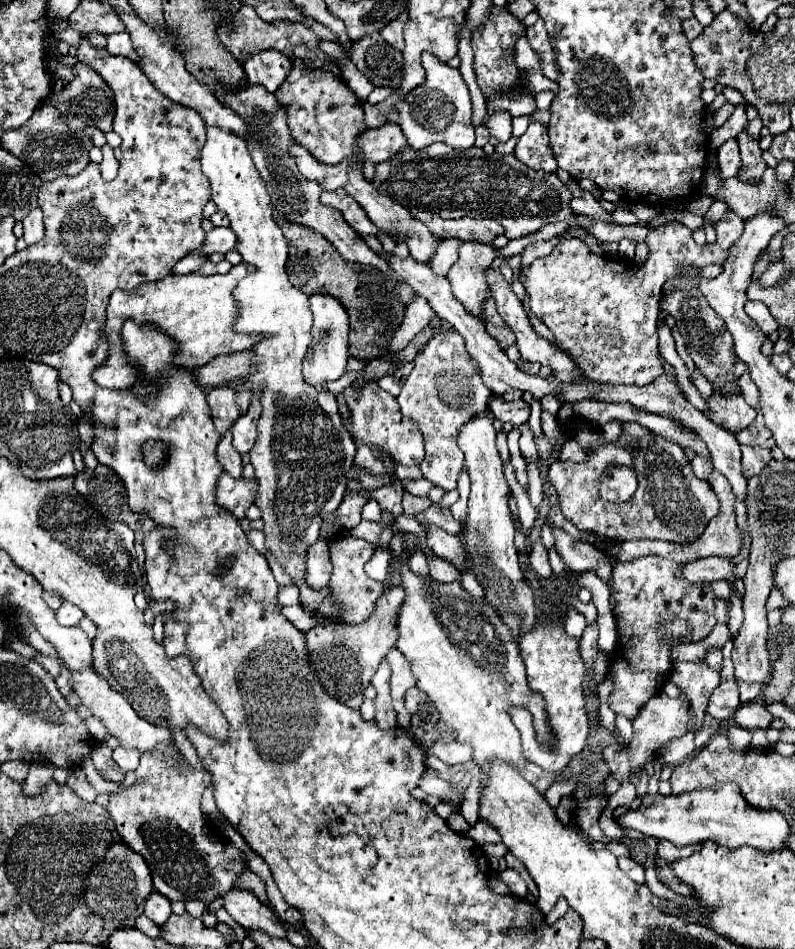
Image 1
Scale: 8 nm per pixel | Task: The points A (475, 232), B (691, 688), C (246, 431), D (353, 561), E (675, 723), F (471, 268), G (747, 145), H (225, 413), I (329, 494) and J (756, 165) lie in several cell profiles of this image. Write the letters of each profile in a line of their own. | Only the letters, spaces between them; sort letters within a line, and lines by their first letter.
A
B
C
D
E
F
G J
H
I

